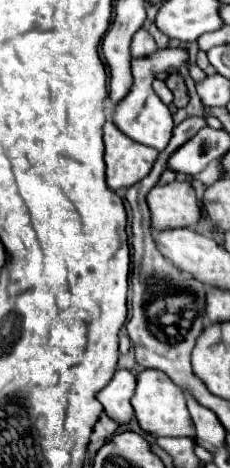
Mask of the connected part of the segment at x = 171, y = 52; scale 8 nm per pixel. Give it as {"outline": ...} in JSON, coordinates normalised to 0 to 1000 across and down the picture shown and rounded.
{"outline":[[[717,100],[717,105],[683,105],[683,113],[657,113],[648,122],[604,122],[604,126],[578,126],[570,130],[570,143],[578,143],[578,186],[561,194],[561,203],[517,220],[500,224],[500,263],[509,271],[552,288],[570,293],[578,301],[596,306],[622,306],[622,310],[648,310],[683,323],[709,323],[752,288],[752,254],[743,254],[743,237],[735,229],[674,203],[674,194],[657,190],[657,177],[665,177],[665,156],[683,152],[717,152],[735,143],[787,143],[787,139],[813,139],[822,135],[822,109],[813,105],[787,105],[787,100]]]}

